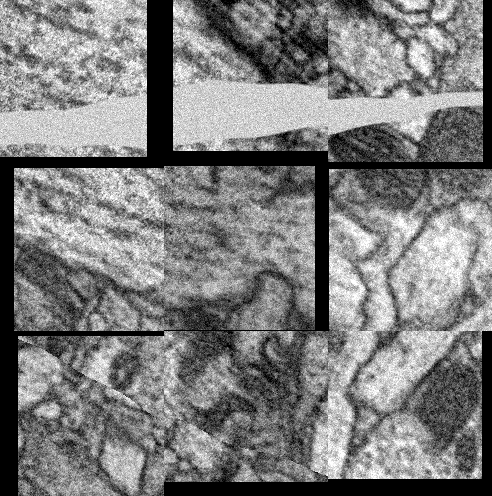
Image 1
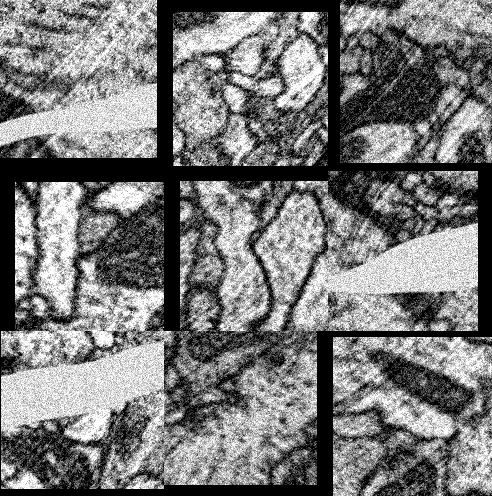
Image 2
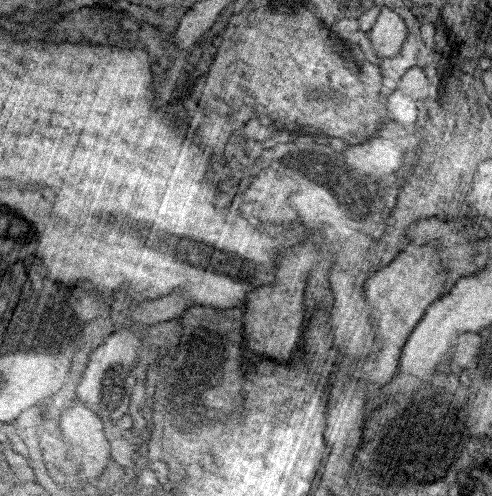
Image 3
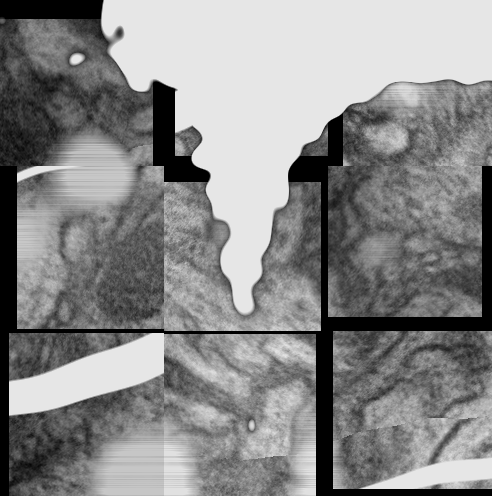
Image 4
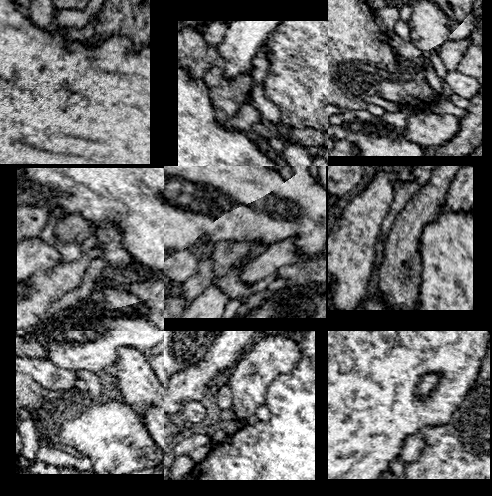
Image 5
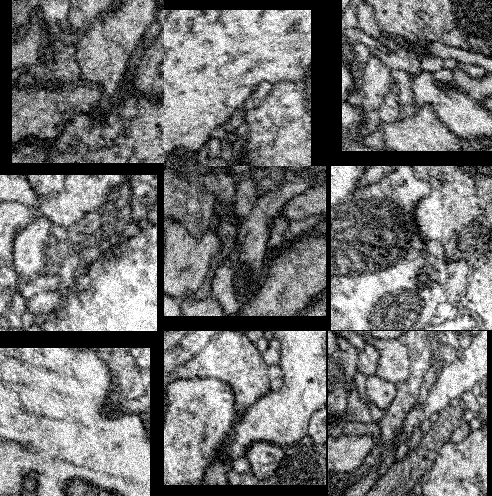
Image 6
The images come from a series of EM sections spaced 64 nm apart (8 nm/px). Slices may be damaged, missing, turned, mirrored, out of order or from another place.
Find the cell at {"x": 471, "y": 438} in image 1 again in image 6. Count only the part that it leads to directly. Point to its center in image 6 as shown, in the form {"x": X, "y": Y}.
{"x": 365, "y": 285}

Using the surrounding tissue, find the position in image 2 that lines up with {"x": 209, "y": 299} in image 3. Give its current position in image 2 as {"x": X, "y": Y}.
{"x": 414, "y": 425}

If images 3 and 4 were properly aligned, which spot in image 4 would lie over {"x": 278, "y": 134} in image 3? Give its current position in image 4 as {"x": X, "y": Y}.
{"x": 444, "y": 247}

